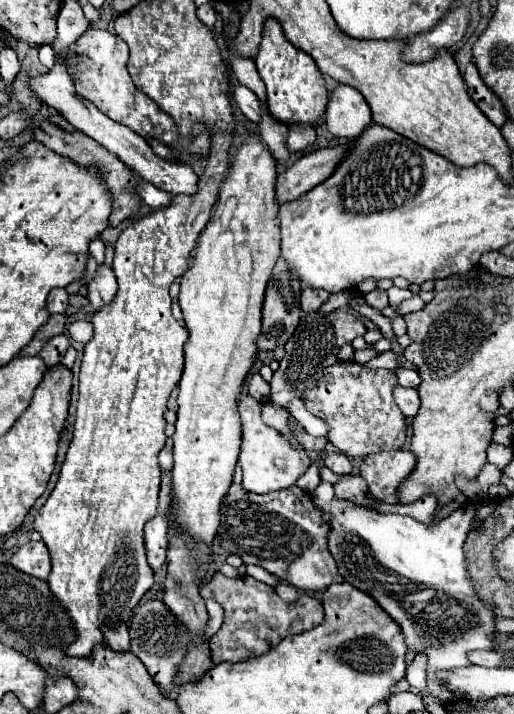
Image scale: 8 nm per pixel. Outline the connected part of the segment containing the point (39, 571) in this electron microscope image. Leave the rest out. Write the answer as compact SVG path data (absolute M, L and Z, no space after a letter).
M27 542L27 544L23 544L11 556L9 564L13 564L13 568L17 568L19 572L25 572L29 576L37 576L37 578L43 578L43 580L51 572L49 552L47 552L47 546L43 542Z

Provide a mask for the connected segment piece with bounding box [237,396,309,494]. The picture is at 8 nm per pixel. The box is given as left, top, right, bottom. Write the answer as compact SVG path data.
M245 396L239 404L239 416L243 424L243 444L239 454L239 466L243 468L243 488L255 494L269 494L275 490L283 490L295 484L295 480L309 468L309 458L305 452L297 452L291 448L283 436L267 426L261 420L261 406L255 398Z

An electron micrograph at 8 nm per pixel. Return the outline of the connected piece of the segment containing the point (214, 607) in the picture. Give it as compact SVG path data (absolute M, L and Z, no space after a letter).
M209 600L209 624L207 624L209 638L219 630L221 622L223 622L223 608L215 600Z

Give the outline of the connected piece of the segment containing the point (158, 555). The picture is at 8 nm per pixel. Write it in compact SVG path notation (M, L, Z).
M157 512L157 516L145 524L145 548L153 570L159 570L167 562L167 548L169 548L167 530L169 522L161 512Z

